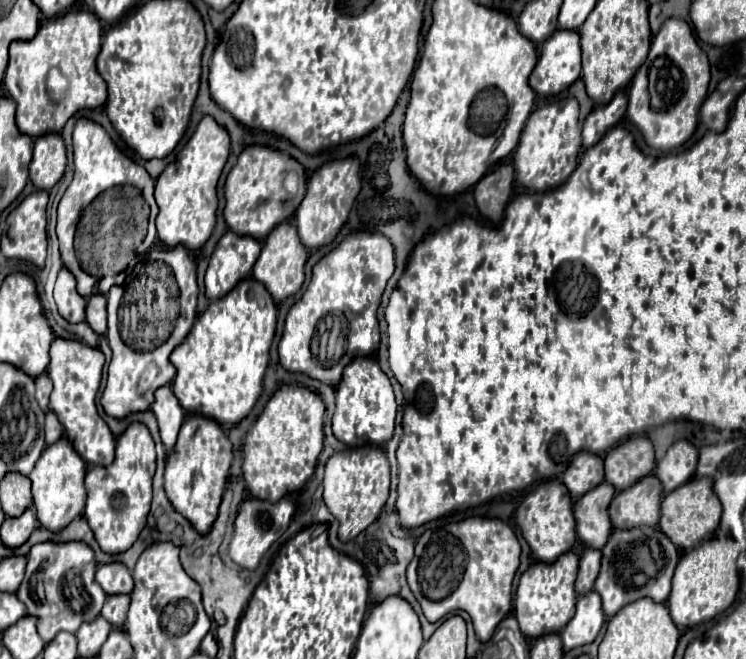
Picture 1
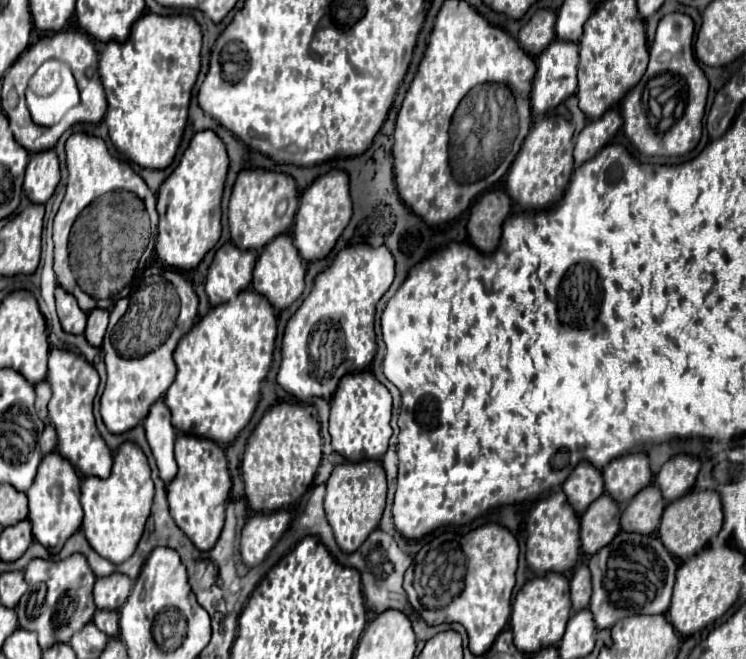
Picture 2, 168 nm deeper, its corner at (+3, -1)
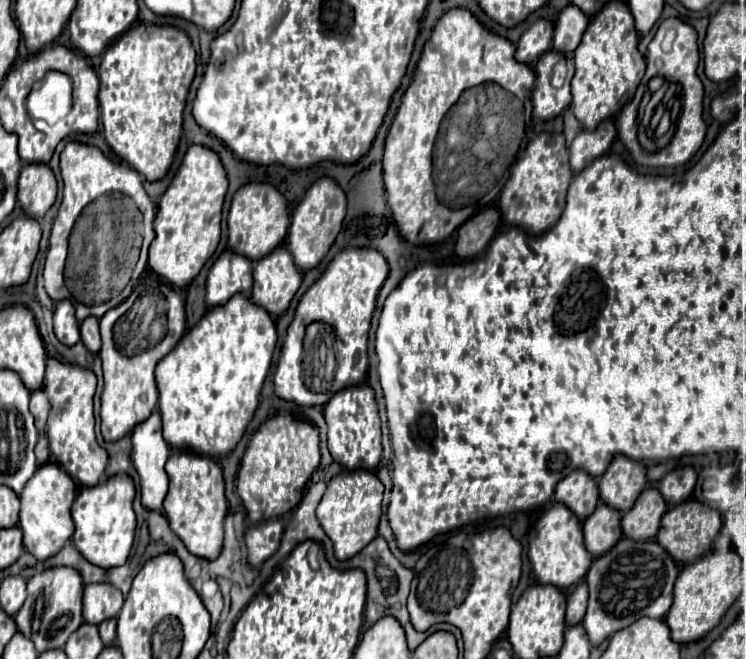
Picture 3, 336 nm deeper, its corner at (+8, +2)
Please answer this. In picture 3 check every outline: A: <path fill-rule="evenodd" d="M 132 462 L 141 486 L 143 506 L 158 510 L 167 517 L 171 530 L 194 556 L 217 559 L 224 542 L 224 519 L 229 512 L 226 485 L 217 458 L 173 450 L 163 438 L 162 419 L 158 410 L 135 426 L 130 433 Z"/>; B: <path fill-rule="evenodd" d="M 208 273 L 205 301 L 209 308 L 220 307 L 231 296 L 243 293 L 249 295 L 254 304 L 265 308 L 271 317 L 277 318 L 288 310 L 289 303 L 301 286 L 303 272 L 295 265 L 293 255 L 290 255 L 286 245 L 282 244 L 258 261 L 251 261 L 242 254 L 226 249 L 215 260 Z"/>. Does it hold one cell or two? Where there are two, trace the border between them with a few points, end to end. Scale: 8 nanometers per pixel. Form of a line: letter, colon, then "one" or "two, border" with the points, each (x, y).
A: two, border (172, 449), (164, 466), (169, 480), (167, 493), (161, 504), (162, 510)
B: two, border (254, 261), (251, 270), (252, 282), (249, 294)

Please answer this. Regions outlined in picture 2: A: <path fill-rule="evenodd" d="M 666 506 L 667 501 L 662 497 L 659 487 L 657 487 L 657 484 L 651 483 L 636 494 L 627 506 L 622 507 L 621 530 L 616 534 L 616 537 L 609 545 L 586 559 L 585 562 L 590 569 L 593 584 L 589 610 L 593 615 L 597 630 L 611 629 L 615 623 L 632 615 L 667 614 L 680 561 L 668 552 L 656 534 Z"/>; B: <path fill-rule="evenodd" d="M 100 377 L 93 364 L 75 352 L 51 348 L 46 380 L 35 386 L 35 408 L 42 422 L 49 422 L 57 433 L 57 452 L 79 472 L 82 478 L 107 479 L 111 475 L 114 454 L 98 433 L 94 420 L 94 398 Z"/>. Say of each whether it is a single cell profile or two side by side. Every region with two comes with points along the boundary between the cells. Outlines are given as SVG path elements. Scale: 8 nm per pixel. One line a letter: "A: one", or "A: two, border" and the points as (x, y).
A: two, border (621, 530), (640, 534), (655, 533)
B: two, border (46, 380), (52, 393), (46, 406), (49, 421)

